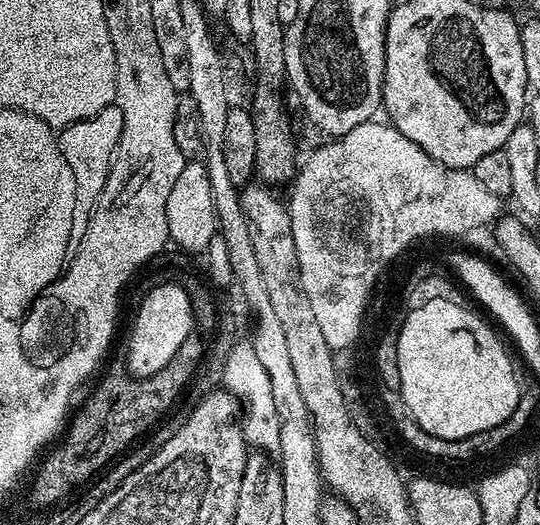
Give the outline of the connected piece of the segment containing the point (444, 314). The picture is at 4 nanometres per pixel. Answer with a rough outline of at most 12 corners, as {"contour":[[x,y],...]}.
{"contour":[[433,299],[398,333],[400,389],[432,437],[500,425],[507,344]]}

